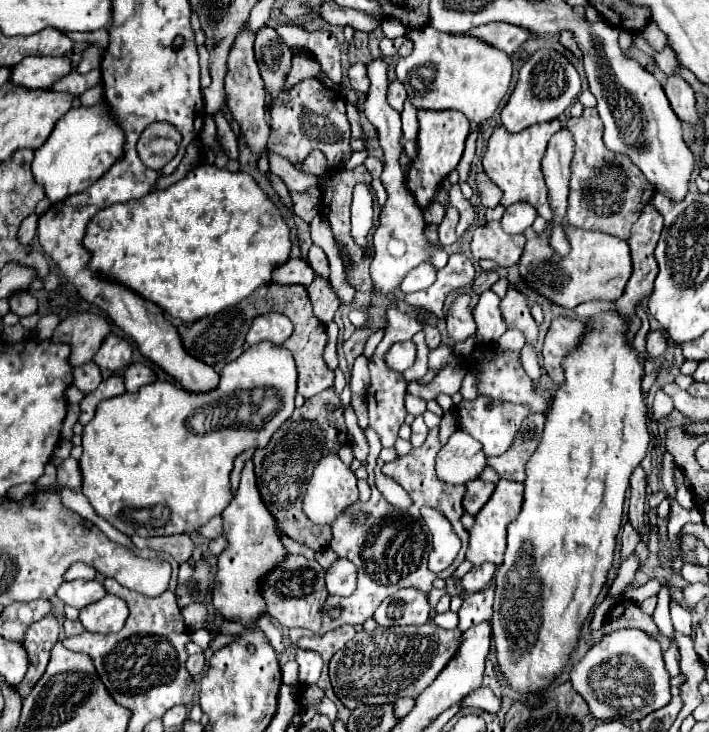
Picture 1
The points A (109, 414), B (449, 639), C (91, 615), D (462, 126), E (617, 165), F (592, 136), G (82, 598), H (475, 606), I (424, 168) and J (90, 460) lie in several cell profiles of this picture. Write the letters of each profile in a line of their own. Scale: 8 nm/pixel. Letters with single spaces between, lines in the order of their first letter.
A J
B
C
D I
E F
G
H

